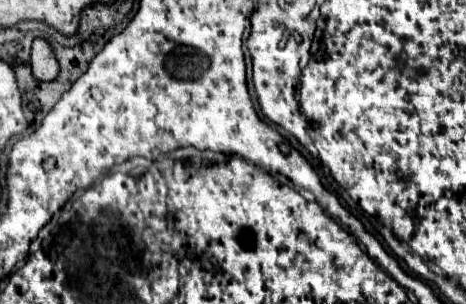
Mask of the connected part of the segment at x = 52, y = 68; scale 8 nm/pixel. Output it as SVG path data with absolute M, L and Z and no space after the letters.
M34 39L32 45L32 73L40 81L52 81L60 73L60 65L52 47L44 39Z

